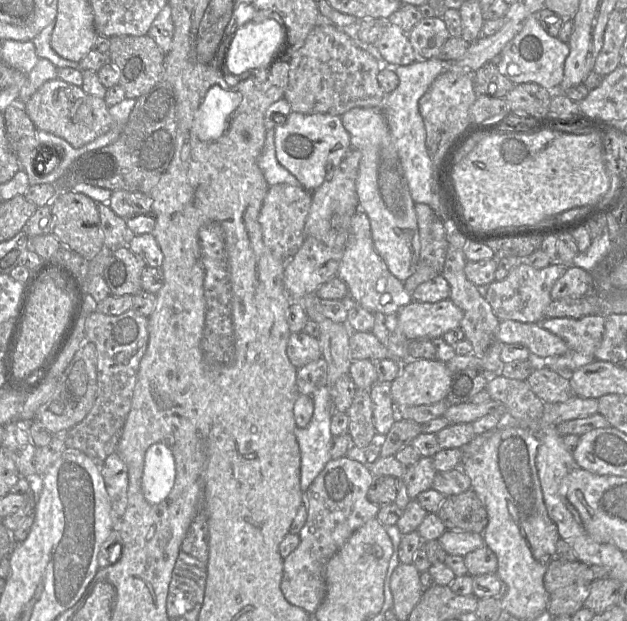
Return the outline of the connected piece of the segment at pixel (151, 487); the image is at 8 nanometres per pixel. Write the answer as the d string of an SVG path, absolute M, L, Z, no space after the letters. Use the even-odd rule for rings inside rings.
M163 444L152 445L145 454L143 484L148 502L159 505L169 496L176 478L172 452Z

